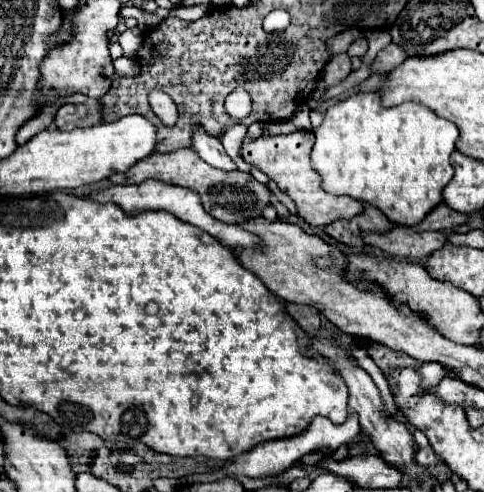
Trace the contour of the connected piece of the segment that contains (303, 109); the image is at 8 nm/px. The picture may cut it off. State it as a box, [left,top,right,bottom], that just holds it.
[291,103,312,130]

